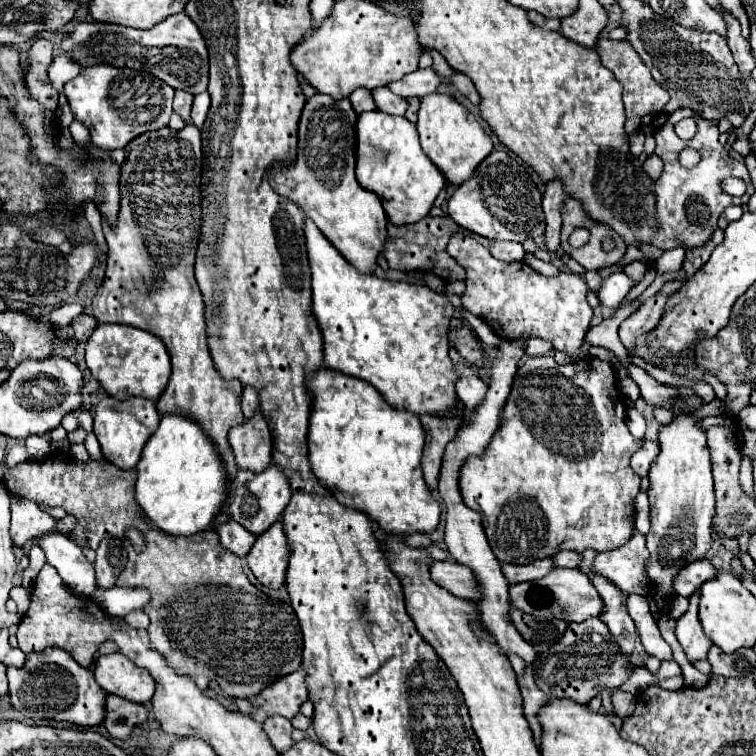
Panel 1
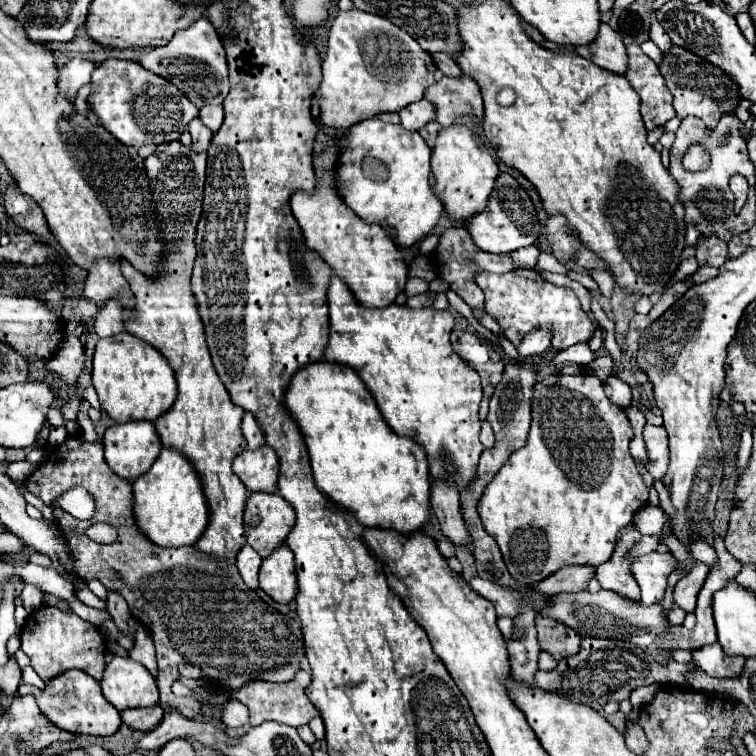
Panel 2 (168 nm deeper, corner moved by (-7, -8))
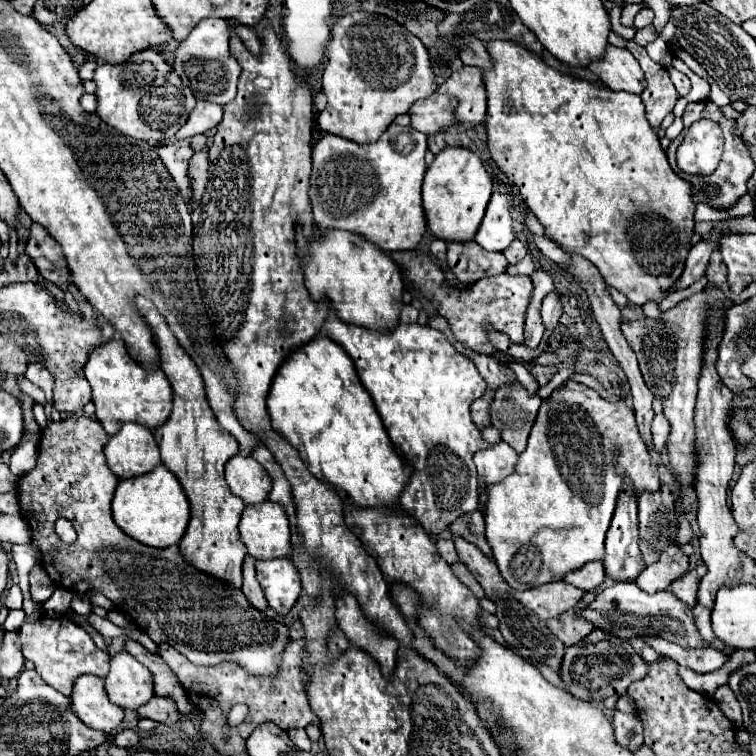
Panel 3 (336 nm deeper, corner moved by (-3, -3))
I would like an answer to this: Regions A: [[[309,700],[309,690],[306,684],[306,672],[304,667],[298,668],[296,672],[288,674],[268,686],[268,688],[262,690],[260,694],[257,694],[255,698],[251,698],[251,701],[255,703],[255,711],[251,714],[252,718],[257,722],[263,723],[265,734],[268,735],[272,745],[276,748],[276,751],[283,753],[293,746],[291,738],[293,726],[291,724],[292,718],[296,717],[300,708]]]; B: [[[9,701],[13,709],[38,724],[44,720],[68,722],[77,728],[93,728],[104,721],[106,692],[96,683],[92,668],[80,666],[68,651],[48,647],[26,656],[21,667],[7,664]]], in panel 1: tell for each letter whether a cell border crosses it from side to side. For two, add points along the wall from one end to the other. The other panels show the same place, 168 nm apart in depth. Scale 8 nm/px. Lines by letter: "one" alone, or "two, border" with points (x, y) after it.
A: two, border (291, 720), (283, 715), (275, 714), (268, 716), (262, 722)
B: one

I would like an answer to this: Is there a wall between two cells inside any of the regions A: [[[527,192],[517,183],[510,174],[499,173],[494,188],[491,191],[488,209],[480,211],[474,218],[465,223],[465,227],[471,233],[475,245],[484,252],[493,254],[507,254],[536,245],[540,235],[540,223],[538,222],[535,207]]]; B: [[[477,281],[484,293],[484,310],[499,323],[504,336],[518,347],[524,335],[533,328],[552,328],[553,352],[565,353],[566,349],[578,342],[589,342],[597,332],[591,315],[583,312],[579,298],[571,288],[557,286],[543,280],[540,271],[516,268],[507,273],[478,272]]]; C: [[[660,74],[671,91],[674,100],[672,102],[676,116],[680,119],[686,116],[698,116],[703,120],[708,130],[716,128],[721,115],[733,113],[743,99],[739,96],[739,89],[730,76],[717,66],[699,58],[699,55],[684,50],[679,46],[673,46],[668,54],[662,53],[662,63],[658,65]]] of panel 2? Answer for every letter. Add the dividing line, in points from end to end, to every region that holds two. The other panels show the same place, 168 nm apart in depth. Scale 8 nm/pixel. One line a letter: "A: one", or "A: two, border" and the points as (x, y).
A: one
B: one
C: one

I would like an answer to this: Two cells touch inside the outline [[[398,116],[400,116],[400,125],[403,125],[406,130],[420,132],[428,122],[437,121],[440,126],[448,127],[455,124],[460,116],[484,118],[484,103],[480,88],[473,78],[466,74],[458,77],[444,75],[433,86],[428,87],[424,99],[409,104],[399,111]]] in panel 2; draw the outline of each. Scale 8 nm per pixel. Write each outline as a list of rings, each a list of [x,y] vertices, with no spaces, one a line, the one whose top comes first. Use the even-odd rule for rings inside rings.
[[[444,75],[425,91],[424,99],[436,107],[436,121],[448,127],[460,116],[484,118],[484,103],[477,82],[466,76]]]
[[[426,99],[409,104],[400,110],[400,125],[411,132],[420,132],[428,122],[436,121],[436,107]]]

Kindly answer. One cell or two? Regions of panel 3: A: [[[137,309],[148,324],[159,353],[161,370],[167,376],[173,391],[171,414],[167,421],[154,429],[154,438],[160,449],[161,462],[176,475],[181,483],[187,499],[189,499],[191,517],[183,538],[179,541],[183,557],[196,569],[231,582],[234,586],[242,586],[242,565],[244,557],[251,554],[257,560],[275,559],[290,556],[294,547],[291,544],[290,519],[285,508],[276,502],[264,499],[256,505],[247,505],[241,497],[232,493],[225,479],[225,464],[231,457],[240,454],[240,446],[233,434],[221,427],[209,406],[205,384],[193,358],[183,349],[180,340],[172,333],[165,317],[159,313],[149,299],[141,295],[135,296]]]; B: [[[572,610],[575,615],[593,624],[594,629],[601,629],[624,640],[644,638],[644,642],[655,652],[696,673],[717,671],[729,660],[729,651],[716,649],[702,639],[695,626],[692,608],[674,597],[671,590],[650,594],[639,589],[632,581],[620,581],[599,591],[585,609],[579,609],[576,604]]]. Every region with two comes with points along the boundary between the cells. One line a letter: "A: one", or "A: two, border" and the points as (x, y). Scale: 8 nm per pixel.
A: two, border (246, 506), (241, 511), (237, 528), (240, 540), (248, 553)
B: two, border (644, 638), (658, 636), (689, 648), (707, 645)

